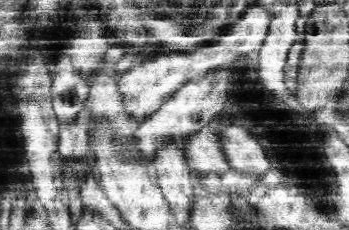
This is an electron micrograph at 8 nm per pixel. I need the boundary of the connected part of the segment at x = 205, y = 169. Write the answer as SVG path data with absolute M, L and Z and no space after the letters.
M210 128L200 130L198 134L192 134L184 146L182 146L182 158L186 166L190 166L196 176L204 178L210 174L224 174L228 170L228 164L224 162L224 156L220 152L216 142L217 136L212 134Z

